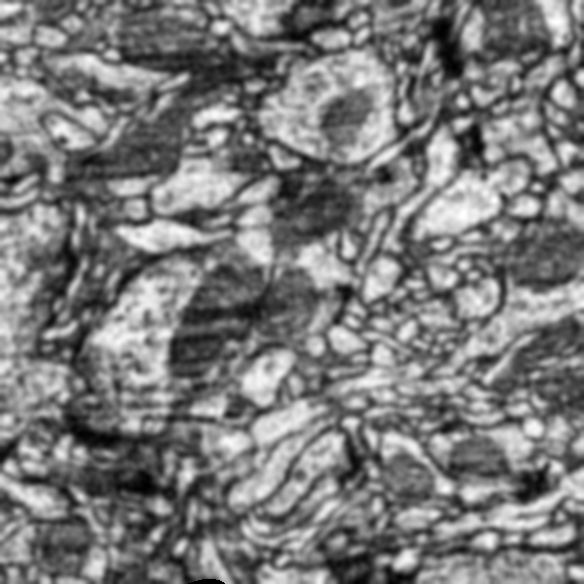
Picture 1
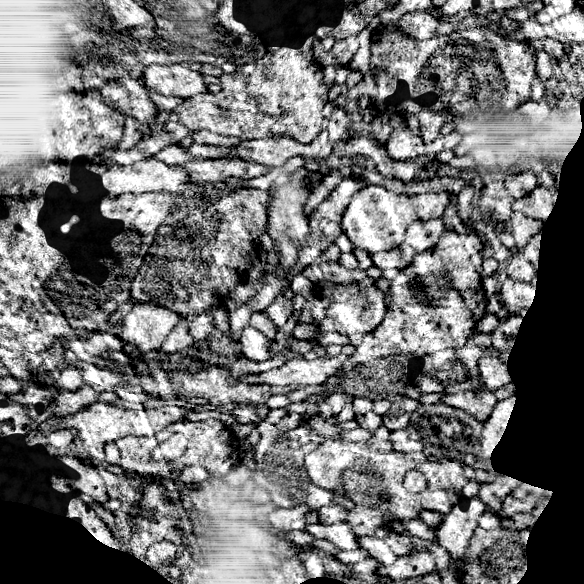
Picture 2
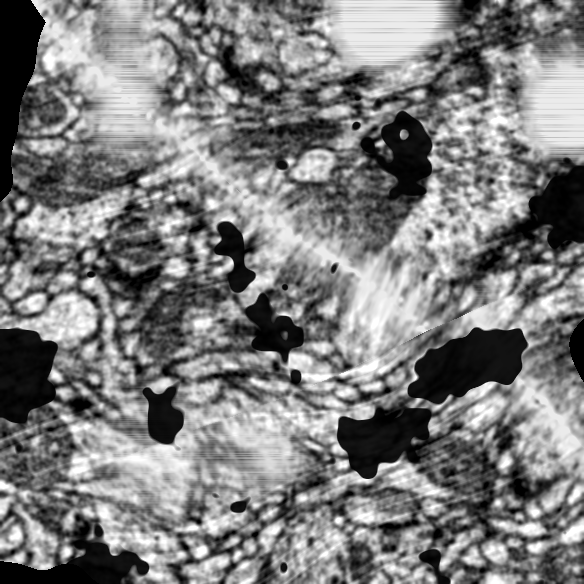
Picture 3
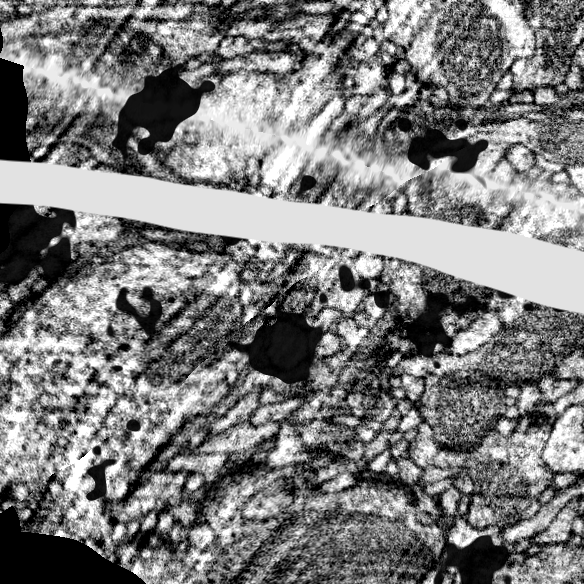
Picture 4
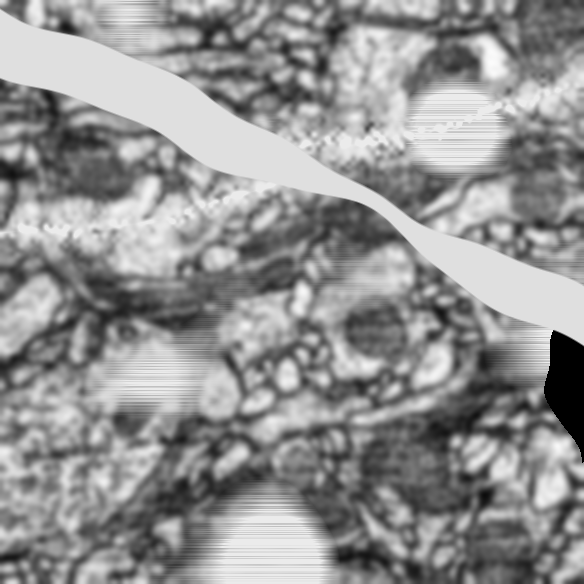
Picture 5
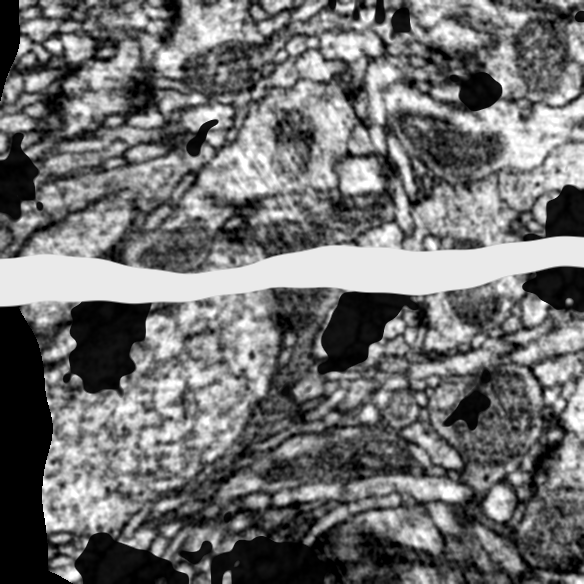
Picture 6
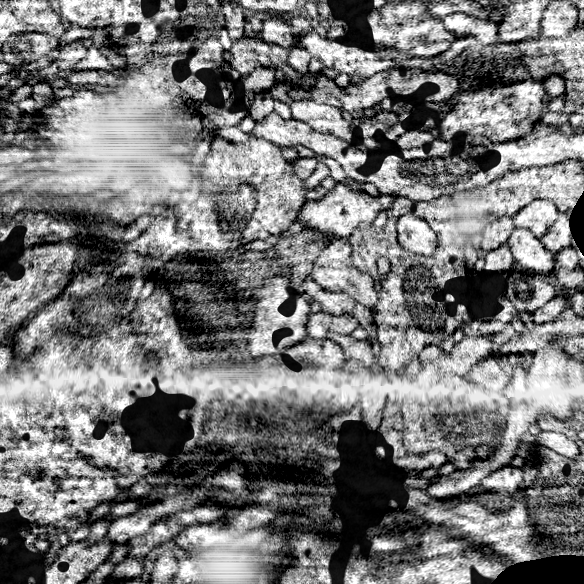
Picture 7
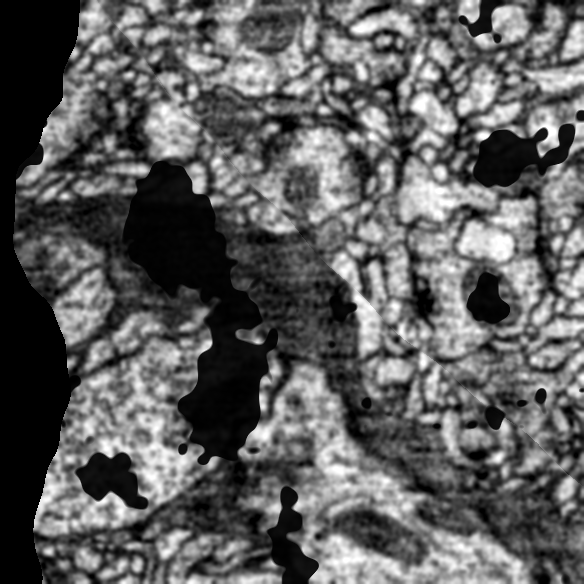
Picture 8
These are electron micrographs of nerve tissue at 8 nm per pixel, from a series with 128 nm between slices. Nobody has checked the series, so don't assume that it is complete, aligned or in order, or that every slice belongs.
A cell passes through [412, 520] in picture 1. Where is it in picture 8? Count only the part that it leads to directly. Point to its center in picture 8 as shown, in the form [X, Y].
[565, 490]

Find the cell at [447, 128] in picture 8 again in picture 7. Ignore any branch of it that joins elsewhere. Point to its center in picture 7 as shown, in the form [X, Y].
[324, 118]

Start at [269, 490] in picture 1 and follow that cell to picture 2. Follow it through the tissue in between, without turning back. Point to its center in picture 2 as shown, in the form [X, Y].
[103, 422]

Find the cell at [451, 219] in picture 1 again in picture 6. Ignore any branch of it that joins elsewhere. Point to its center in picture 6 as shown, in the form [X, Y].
[569, 169]

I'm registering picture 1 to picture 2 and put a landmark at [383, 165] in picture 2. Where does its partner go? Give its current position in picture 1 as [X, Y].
[463, 135]

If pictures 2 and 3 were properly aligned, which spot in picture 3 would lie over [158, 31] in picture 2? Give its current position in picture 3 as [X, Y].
[390, 475]

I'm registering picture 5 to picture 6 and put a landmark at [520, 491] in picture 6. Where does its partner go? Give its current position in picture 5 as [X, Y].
[470, 528]

